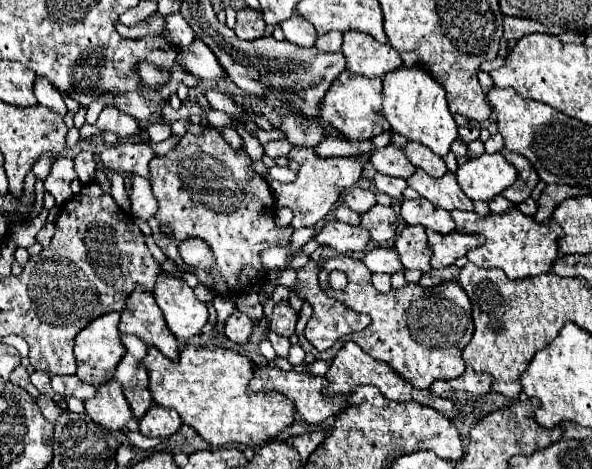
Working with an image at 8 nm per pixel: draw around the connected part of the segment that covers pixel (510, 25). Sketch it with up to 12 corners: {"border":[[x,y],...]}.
{"border":[[504,18],[504,38],[520,40],[530,32],[554,32],[526,18]]}

